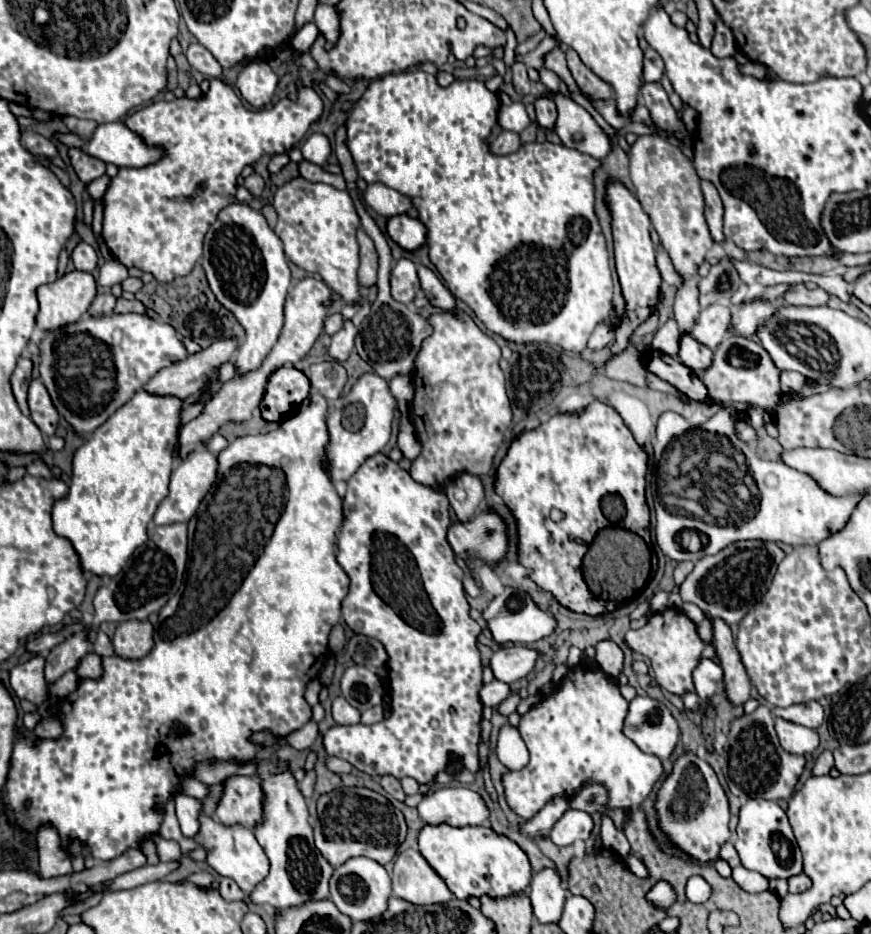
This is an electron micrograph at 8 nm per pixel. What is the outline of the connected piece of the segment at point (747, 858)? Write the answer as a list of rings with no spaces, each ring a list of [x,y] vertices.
[[[750,799],[746,805],[742,805],[734,847],[740,855],[742,865],[764,875],[766,879],[790,879],[802,873],[802,853],[796,845],[796,837],[786,813],[774,801]]]

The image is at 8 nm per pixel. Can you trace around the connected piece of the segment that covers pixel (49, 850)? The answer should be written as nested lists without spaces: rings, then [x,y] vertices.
[[[50,825],[42,827],[36,833],[36,845],[38,845],[38,859],[40,859],[40,875],[44,879],[72,873],[72,863],[68,861],[68,855],[60,845],[60,837],[54,827]]]

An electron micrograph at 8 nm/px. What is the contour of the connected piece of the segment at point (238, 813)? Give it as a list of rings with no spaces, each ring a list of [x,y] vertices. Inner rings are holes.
[[[230,777],[224,785],[224,797],[216,807],[216,815],[224,825],[258,827],[262,823],[264,791],[258,777]]]

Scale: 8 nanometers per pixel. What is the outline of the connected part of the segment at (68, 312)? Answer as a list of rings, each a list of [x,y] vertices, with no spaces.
[[[72,271],[54,283],[38,287],[40,311],[36,327],[40,331],[58,331],[66,323],[76,323],[96,297],[96,281],[90,273]]]

